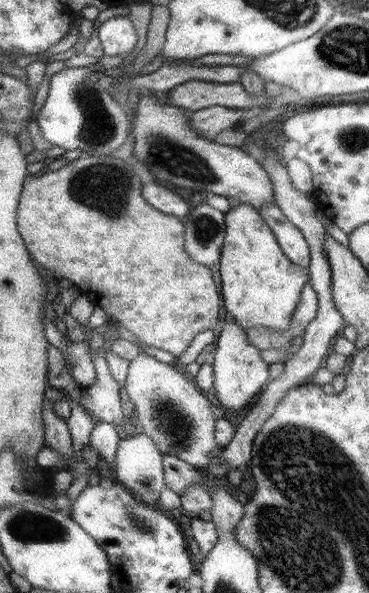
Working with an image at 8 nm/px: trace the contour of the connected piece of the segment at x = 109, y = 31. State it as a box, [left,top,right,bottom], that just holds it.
[97,16,136,57]

